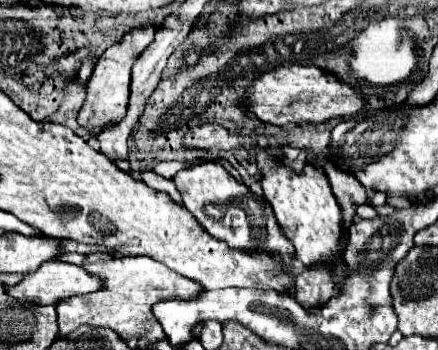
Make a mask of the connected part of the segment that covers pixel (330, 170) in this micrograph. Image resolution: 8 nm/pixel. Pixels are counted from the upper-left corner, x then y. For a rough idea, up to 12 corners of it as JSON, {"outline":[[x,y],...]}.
{"outline":[[330,158],[324,172],[342,208],[352,224],[356,204],[366,204],[364,186]]}

